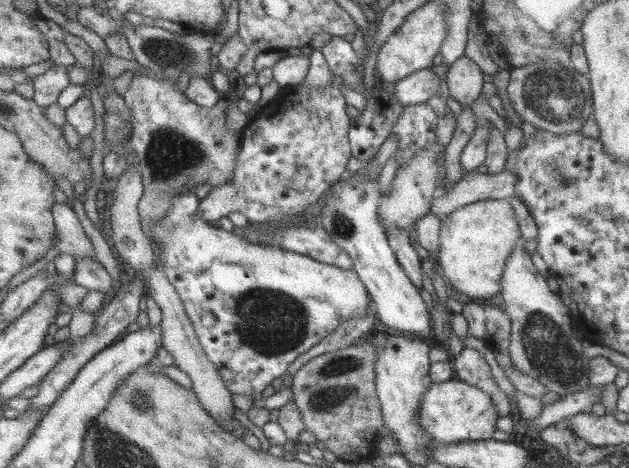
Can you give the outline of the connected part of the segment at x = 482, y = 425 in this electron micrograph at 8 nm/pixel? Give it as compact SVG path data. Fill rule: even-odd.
M448 379L430 383L421 398L417 421L432 438L432 447L436 447L492 439L498 417L494 403L485 392L471 384Z

